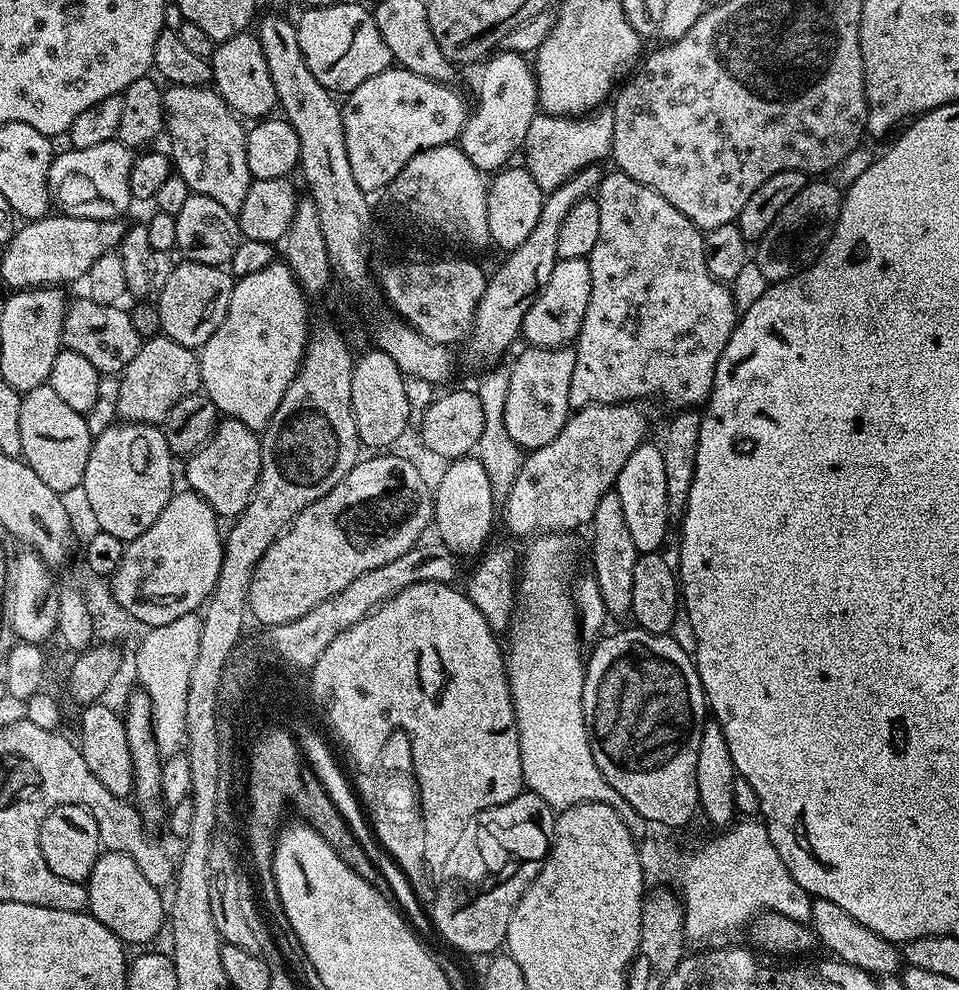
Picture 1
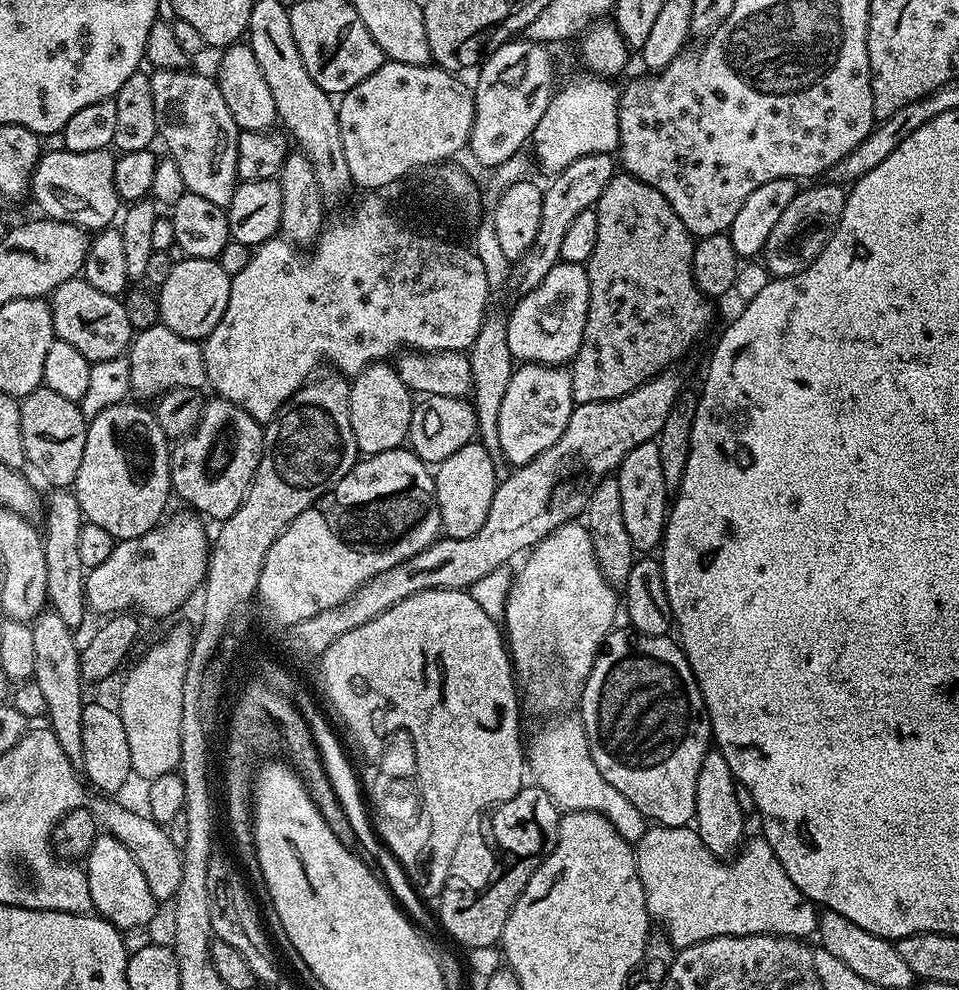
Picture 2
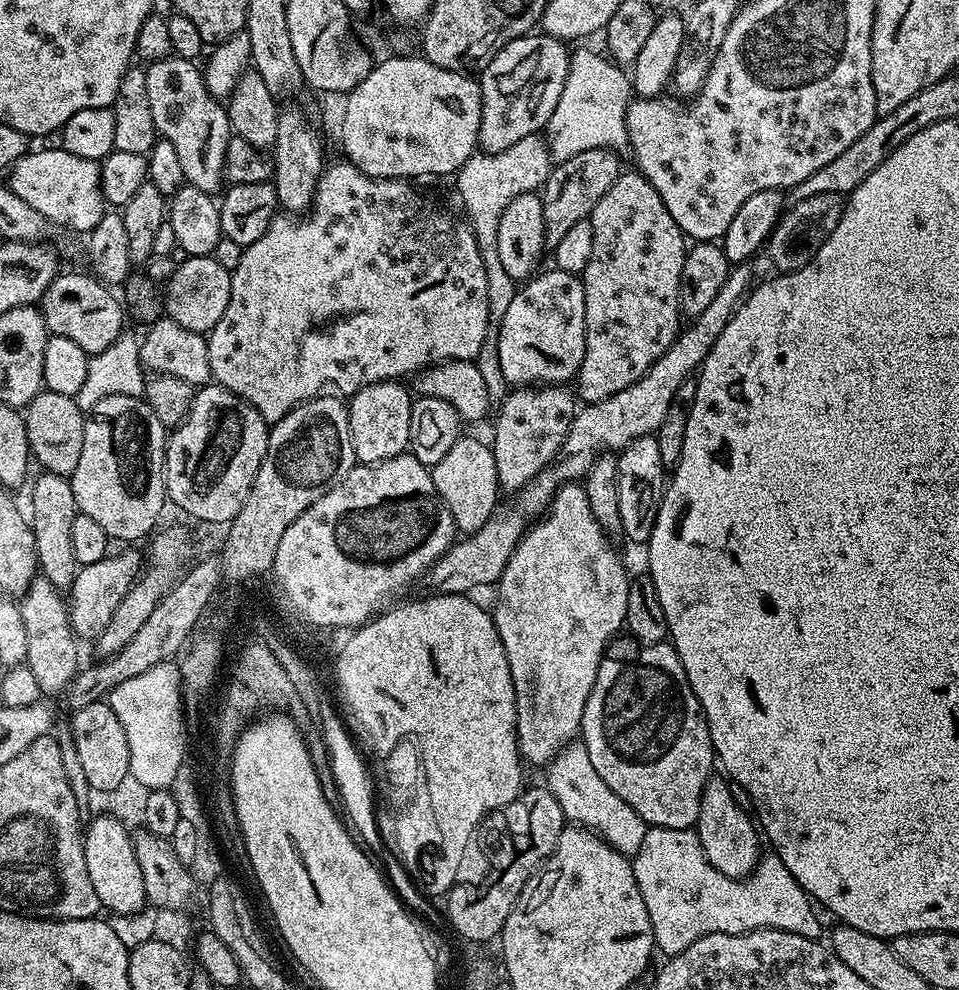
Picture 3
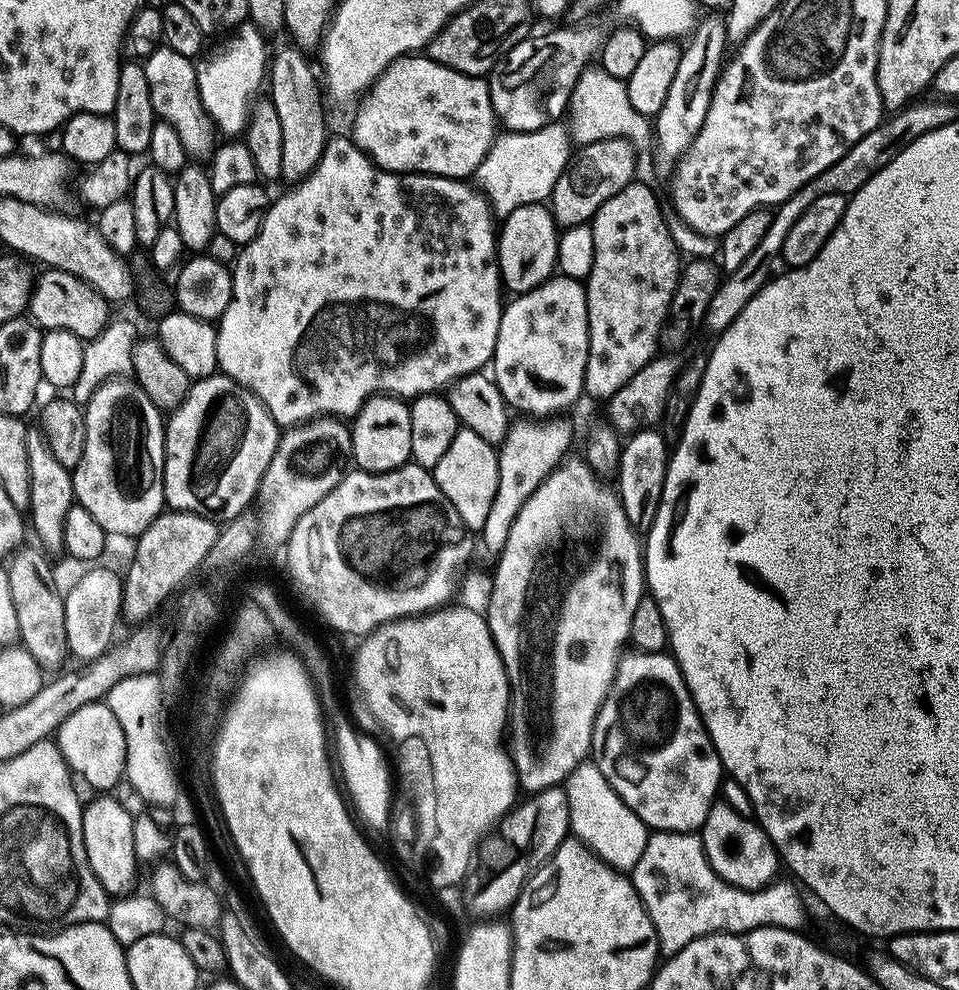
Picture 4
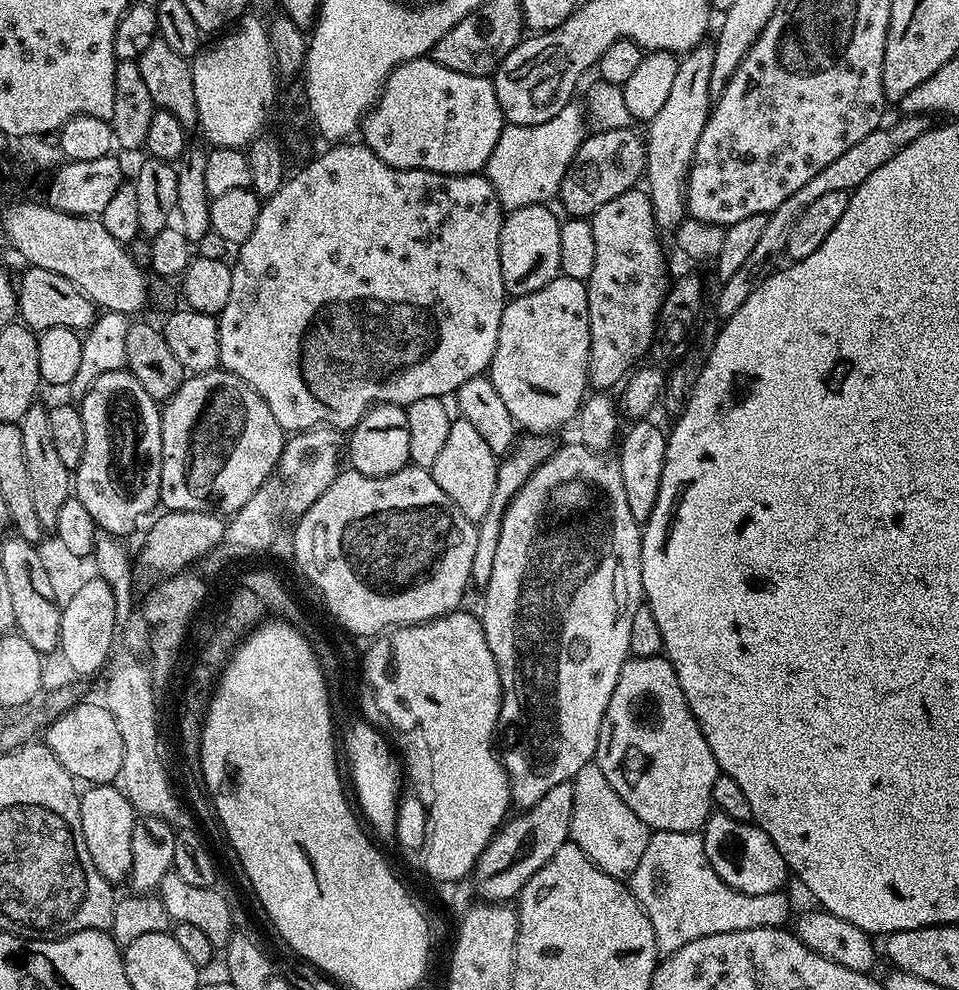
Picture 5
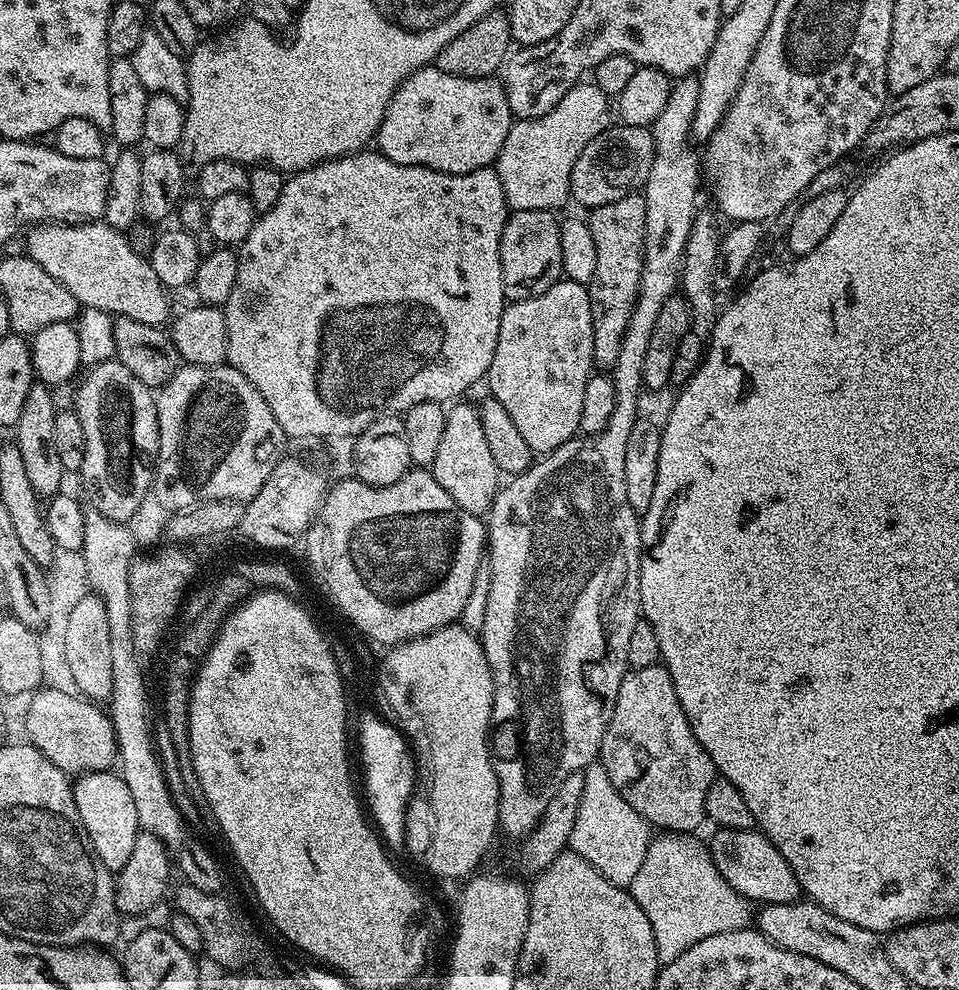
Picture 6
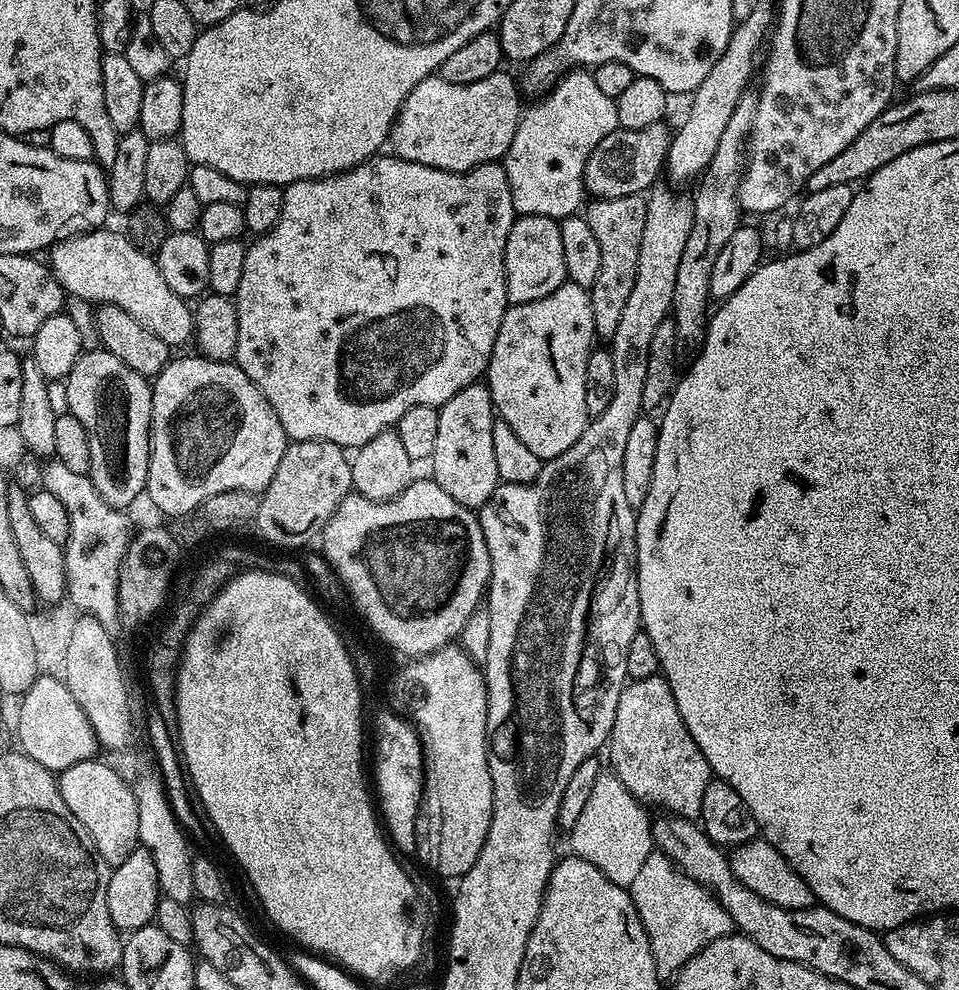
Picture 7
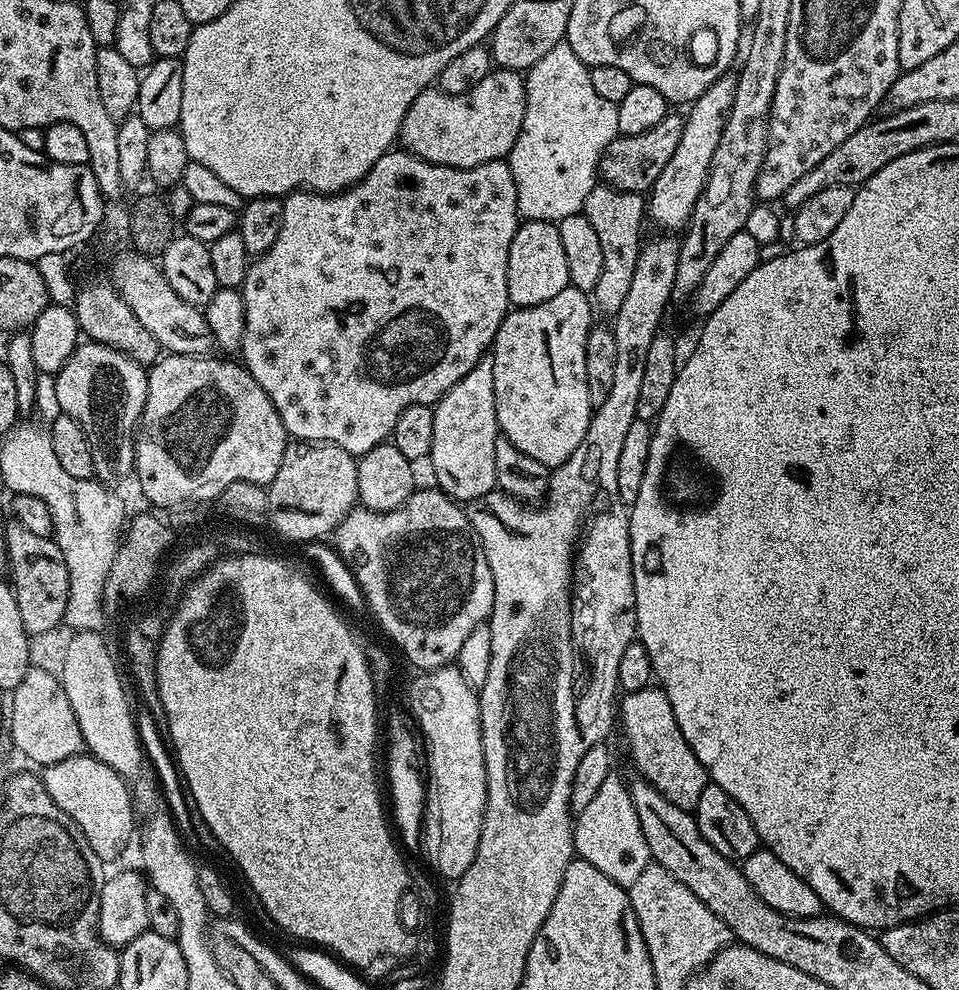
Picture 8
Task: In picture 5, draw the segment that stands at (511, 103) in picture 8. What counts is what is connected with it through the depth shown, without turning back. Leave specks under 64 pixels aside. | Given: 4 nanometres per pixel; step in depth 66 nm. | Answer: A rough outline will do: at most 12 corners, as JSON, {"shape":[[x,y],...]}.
{"shape":[[406,60],[362,121],[391,168],[476,174],[506,127],[488,76]]}

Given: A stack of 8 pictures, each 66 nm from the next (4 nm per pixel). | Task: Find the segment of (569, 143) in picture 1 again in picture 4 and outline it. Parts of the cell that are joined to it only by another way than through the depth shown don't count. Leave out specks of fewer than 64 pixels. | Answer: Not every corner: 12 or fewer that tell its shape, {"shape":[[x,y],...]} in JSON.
{"shape":[[588,65],[566,112],[573,143],[628,139],[651,179],[649,117],[631,105],[625,81]]}

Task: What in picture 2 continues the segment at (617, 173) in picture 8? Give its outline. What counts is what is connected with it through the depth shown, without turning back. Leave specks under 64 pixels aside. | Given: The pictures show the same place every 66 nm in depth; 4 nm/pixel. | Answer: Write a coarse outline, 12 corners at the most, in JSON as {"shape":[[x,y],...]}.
{"shape":[[578,157],[543,189],[542,218],[515,279],[535,286],[561,263],[562,237],[617,172]]}

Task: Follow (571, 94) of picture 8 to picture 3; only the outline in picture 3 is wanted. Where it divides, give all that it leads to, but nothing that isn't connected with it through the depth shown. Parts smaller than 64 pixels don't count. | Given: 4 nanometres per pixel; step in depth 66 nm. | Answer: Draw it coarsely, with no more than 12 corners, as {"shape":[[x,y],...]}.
{"shape":[[539,135],[474,154],[456,192],[486,266],[488,322],[506,318],[518,281],[500,271],[498,222],[539,193],[554,161]]}

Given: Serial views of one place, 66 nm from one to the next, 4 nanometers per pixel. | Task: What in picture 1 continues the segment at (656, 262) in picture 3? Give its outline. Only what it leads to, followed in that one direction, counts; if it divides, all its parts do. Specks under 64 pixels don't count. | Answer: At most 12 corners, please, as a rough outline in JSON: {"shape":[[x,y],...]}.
{"shape":[[625,172],[594,193],[569,409],[692,410],[738,308]]}

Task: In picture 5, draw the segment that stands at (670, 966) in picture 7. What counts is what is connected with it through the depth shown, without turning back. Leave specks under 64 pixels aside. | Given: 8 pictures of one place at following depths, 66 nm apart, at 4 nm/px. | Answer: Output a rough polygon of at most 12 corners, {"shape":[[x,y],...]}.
{"shape":[[653,831],[630,877],[656,950],[787,925],[722,882],[700,832]]}

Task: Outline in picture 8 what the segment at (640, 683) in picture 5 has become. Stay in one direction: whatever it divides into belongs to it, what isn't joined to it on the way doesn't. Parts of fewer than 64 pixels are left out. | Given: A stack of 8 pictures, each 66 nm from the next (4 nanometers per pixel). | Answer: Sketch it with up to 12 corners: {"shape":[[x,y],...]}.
{"shape":[[664,689],[618,704],[642,779],[695,813],[710,781]]}

